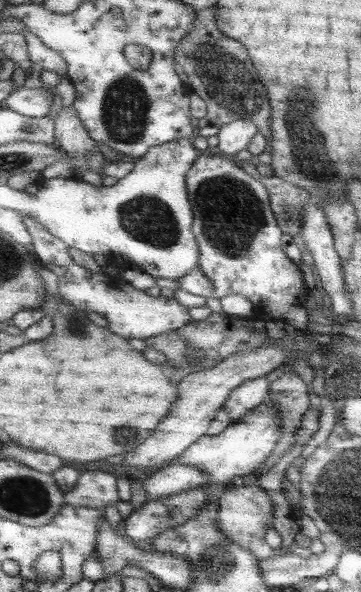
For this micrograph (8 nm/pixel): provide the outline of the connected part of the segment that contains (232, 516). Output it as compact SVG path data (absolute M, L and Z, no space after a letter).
M241 486L241 488L233 488L227 490L221 498L221 506L219 506L219 520L221 520L221 528L223 532L237 544L249 548L261 562L271 560L277 556L275 548L267 542L267 532L273 526L273 502L267 494L261 492L259 486Z

